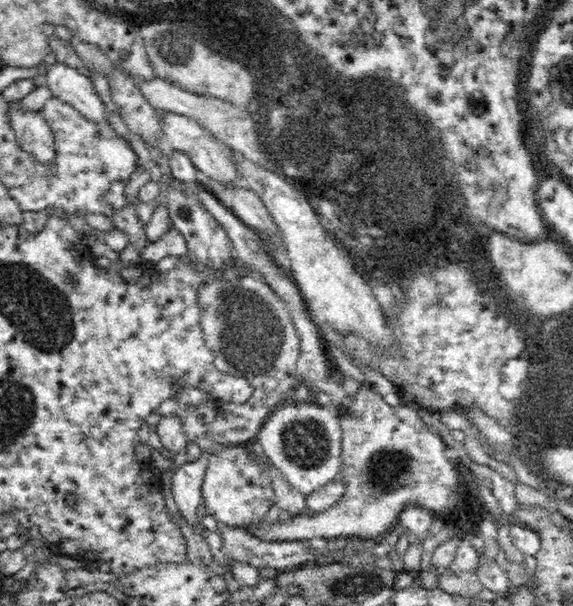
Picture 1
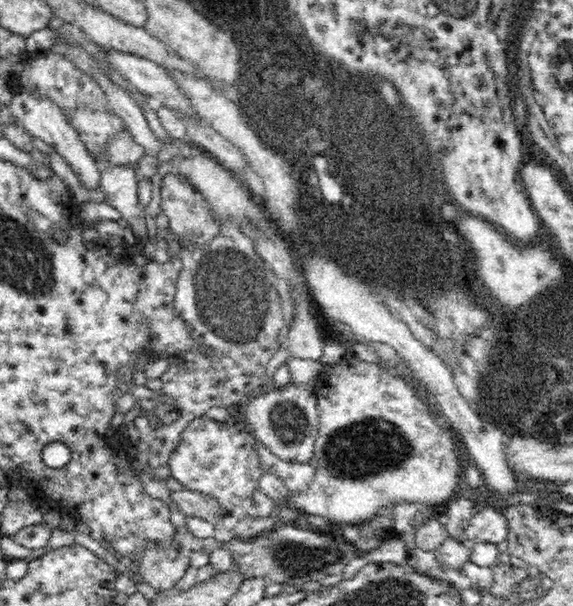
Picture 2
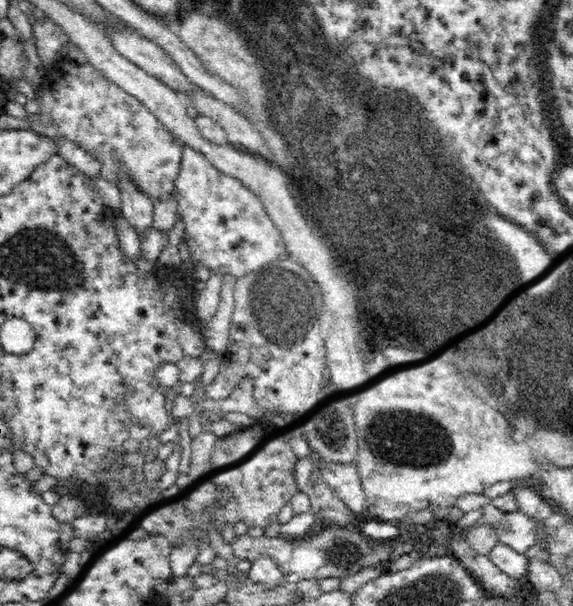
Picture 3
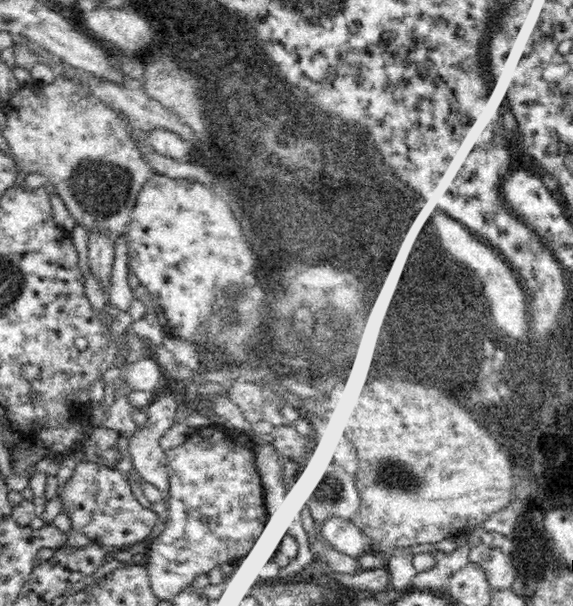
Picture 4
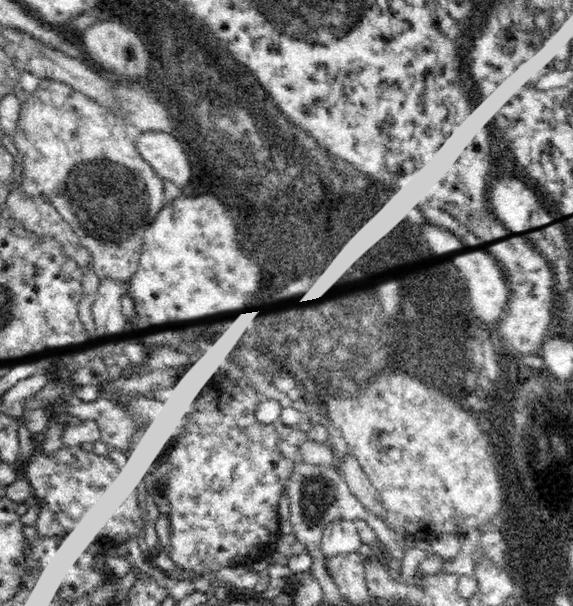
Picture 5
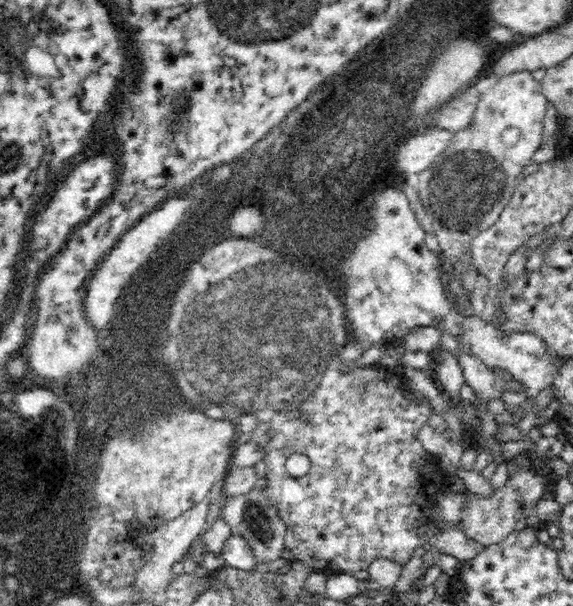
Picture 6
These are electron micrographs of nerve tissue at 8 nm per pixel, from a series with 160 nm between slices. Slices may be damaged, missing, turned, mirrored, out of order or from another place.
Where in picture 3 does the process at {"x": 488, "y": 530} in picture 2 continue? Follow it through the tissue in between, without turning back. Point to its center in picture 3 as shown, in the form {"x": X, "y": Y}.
{"x": 518, "y": 529}

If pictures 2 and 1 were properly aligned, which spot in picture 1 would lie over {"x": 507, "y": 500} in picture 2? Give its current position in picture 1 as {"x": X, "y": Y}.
{"x": 527, "y": 518}

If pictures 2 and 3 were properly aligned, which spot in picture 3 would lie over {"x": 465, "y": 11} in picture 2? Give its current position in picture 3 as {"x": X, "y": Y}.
{"x": 509, "y": 11}

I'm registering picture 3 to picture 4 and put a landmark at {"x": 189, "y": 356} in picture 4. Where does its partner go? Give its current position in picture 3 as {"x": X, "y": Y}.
{"x": 227, "y": 347}

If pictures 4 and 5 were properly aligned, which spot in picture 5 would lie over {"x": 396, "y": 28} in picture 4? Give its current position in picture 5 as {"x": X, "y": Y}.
{"x": 402, "y": 38}

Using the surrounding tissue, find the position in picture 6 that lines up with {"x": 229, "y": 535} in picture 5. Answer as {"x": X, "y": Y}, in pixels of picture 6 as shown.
{"x": 345, "y": 538}

